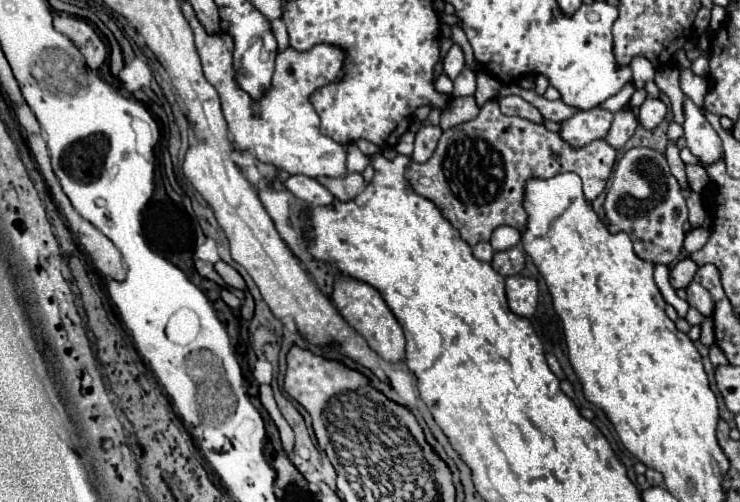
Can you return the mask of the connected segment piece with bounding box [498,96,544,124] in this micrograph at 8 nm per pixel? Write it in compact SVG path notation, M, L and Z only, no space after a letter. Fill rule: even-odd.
M504 96L504 98L498 98L498 102L500 102L500 110L506 116L520 116L520 118L526 118L530 122L544 124L544 116L540 114L540 110L534 108L530 102L526 102L520 96Z

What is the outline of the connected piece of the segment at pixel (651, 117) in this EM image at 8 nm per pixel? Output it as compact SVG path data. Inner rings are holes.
M648 98L640 110L638 110L638 120L644 128L656 128L666 116L666 102L662 98Z

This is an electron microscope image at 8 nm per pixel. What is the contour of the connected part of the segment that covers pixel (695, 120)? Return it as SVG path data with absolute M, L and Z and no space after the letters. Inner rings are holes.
M684 100L684 116L684 138L690 152L708 166L720 162L724 158L722 140L692 100Z

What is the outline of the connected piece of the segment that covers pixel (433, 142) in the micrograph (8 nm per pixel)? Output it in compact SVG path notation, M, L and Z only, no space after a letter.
M422 126L416 134L412 160L414 162L428 162L428 158L434 154L434 150L438 146L440 136L442 136L440 126Z

